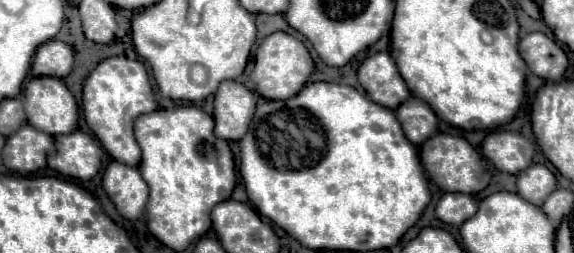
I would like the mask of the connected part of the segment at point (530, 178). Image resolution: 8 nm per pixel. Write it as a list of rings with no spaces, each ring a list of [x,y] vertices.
[[[532,164],[518,174],[518,194],[534,206],[542,206],[552,190],[556,190],[556,176],[542,164]]]

